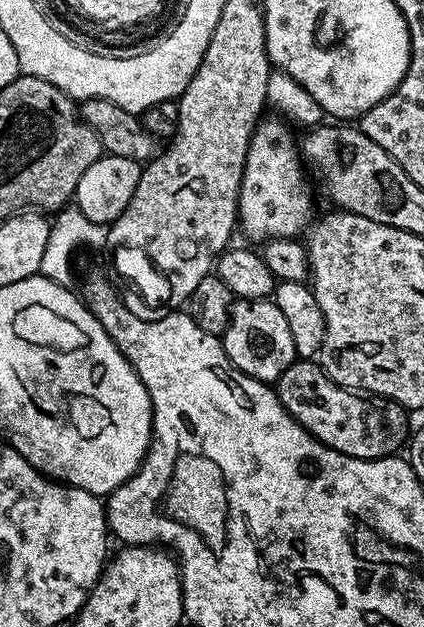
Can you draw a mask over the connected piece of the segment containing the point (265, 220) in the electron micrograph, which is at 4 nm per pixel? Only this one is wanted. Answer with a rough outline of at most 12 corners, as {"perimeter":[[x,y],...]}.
{"perimeter":[[286,121],[255,127],[237,226],[262,244],[313,222],[300,143]]}

